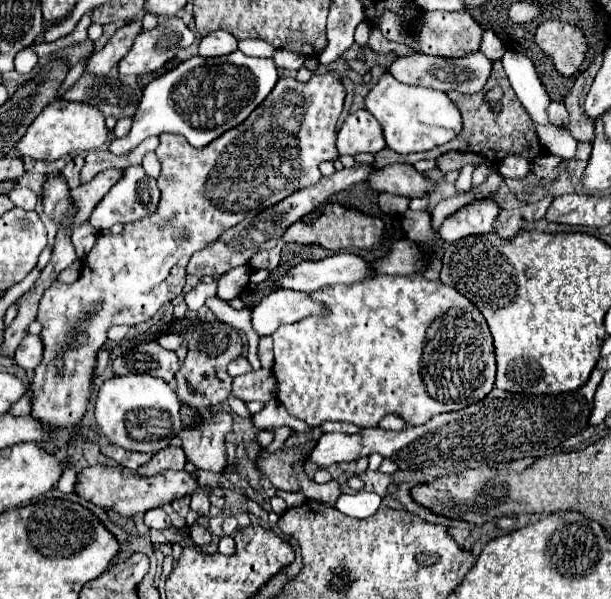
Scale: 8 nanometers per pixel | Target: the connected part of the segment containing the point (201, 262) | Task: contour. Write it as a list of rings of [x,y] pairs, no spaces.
[[[355,164],[353,168],[343,168],[341,172],[335,172],[333,176],[329,178],[321,178],[319,184],[311,186],[311,188],[303,188],[295,194],[291,194],[289,198],[281,200],[279,204],[271,206],[271,208],[265,208],[263,212],[259,212],[257,216],[251,216],[247,218],[245,222],[233,226],[233,246],[229,244],[229,230],[225,234],[221,234],[221,238],[217,238],[215,242],[211,242],[207,248],[195,252],[187,264],[187,274],[195,274],[195,276],[217,276],[217,274],[225,274],[229,272],[231,268],[235,266],[241,266],[241,264],[247,264],[251,260],[251,256],[259,250],[271,250],[275,244],[277,244],[277,238],[283,236],[283,232],[295,222],[295,220],[301,220],[307,212],[311,212],[313,208],[321,206],[331,194],[335,192],[341,192],[357,182],[365,182],[367,176],[371,174],[373,166],[371,164]]]

